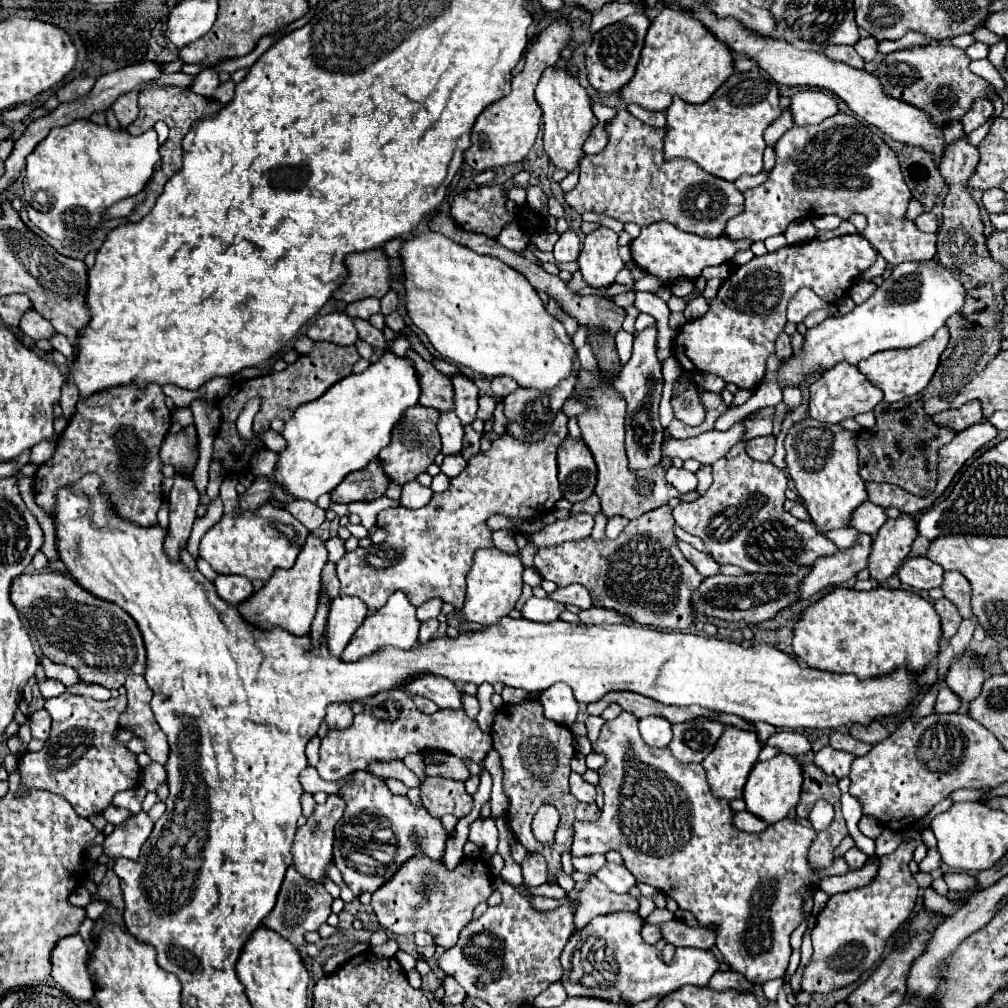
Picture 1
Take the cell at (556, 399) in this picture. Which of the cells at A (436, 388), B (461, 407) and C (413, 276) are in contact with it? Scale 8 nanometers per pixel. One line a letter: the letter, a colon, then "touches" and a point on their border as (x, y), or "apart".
A: apart
B: apart
C: touches (550, 389)

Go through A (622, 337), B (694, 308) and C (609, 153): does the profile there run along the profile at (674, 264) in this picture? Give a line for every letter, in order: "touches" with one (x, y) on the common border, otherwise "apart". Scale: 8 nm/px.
A: apart
B: apart
C: touches (682, 230)

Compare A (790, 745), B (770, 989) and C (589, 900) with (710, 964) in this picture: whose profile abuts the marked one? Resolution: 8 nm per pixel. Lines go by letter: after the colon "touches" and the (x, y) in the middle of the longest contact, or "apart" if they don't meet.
A: apart
B: apart
C: touches (604, 914)

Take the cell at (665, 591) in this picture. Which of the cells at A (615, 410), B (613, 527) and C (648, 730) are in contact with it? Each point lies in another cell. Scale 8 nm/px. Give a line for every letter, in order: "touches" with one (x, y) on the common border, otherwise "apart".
A: touches (647, 511)
B: touches (619, 534)
C: apart

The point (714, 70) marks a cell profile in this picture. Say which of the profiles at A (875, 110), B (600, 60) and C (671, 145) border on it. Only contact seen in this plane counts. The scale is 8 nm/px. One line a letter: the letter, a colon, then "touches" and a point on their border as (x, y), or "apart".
A: touches (712, 31)
B: touches (639, 59)
C: touches (701, 102)

